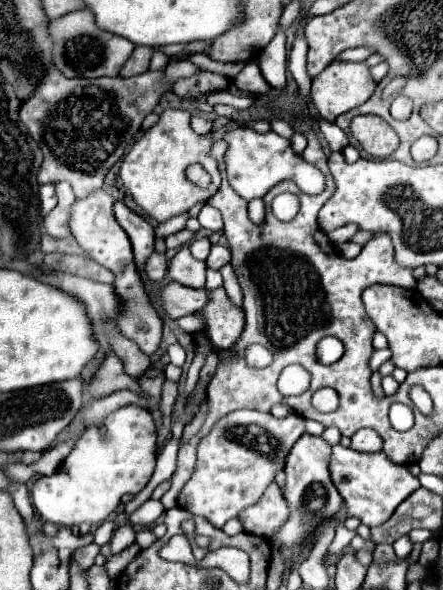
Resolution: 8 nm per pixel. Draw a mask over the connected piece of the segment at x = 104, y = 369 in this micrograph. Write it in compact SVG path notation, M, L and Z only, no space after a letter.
M109 352L105 356L103 364L99 366L93 382L89 382L87 394L93 396L93 398L99 398L99 396L107 396L115 390L123 390L123 388L137 392L139 384L137 384L137 380L133 380L131 376L125 374L121 360L113 352Z

